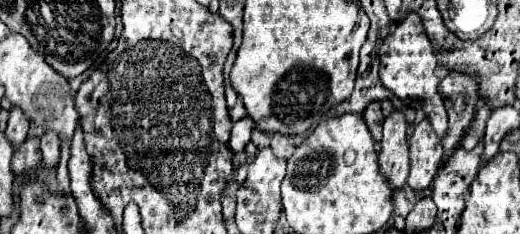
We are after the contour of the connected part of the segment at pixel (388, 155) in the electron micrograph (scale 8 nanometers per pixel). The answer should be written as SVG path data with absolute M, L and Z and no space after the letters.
M393 110L391 116L383 122L379 166L381 172L389 176L393 188L403 188L409 172L409 158L407 158L407 120L399 110Z

